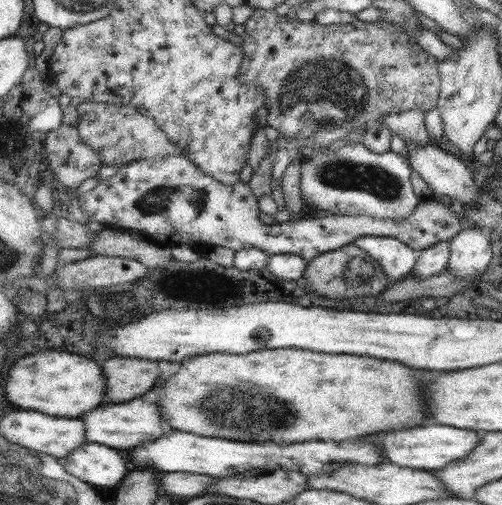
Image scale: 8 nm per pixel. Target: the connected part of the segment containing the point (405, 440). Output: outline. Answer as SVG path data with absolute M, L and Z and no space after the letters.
M431 424L412 426L398 433L380 435L379 447L386 462L410 469L436 470L454 460L460 460L473 451L480 440L480 434L466 429L456 429L454 426Z

